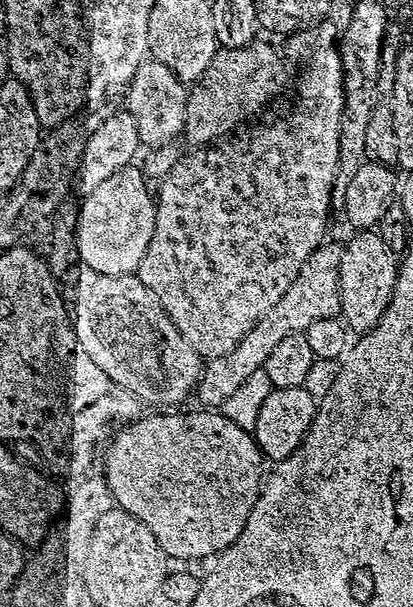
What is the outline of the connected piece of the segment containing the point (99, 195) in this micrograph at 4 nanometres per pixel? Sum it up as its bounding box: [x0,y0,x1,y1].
[77,164,156,276]

